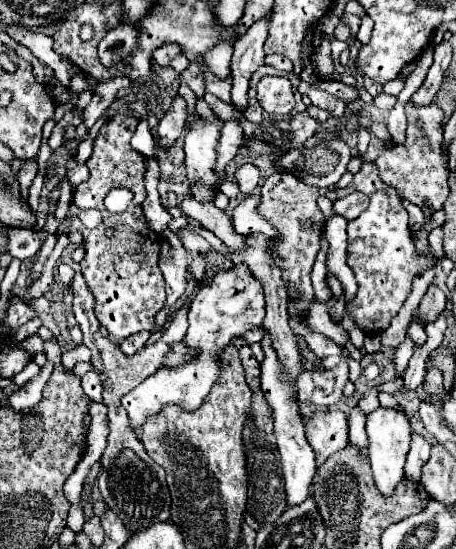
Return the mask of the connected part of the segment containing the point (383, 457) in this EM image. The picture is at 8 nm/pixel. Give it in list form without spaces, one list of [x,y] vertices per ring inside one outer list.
[[[376,408],[366,416],[366,434],[368,434],[368,456],[372,462],[372,472],[378,490],[384,496],[390,496],[396,484],[404,478],[404,462],[410,448],[410,422],[404,408]]]

